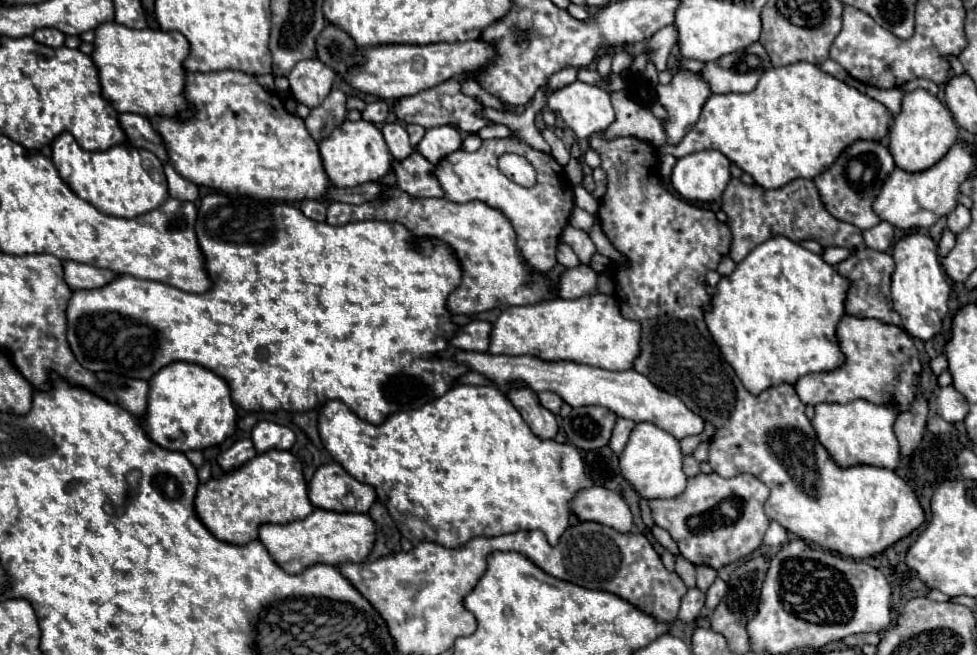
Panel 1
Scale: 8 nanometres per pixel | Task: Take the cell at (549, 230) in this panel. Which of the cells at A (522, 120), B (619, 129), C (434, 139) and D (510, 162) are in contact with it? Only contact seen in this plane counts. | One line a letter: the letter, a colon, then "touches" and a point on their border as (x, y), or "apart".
A: touches (530, 144)
B: apart
C: touches (447, 155)
D: touches (510, 178)

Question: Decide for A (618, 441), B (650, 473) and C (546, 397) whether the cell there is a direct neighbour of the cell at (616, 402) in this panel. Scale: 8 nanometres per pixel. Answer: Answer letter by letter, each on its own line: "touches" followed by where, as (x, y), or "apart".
A: touches (629, 418)
B: touches (661, 428)
C: touches (553, 392)

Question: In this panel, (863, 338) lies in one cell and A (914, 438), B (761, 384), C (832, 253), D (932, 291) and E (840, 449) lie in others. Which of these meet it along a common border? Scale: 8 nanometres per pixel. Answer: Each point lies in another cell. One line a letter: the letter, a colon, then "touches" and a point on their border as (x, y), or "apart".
A: touches (911, 405)
B: touches (841, 350)
C: apart
D: touches (905, 331)
E: touches (860, 398)

